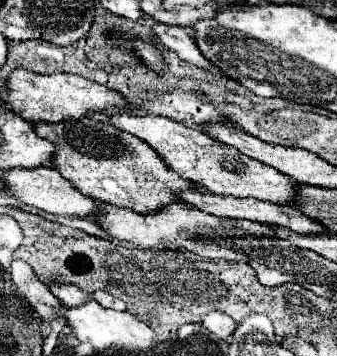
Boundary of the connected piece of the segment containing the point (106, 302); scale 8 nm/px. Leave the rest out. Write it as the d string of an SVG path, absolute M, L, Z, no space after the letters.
M96 291L96 293L92 293L92 297L94 297L100 305L104 305L104 307L112 307L112 309L126 307L126 303L124 303L124 301L120 303L120 299L118 299L118 297L114 297L112 293L106 293L106 291Z

